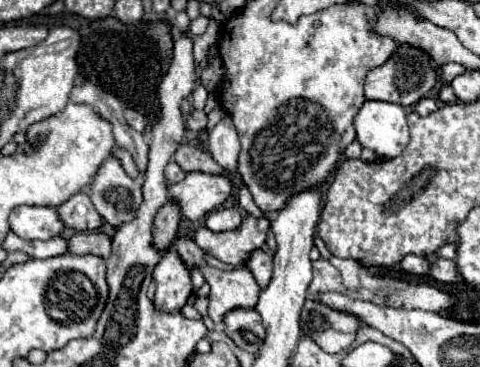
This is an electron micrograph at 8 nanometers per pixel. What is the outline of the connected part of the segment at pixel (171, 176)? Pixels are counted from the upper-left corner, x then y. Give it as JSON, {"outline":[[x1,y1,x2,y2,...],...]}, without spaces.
{"outline":[[170,161,170,163,166,165,166,169,164,169,164,175,166,175,168,183,176,183,176,181,182,181,186,173,180,169,180,165,178,165,176,161]]}

